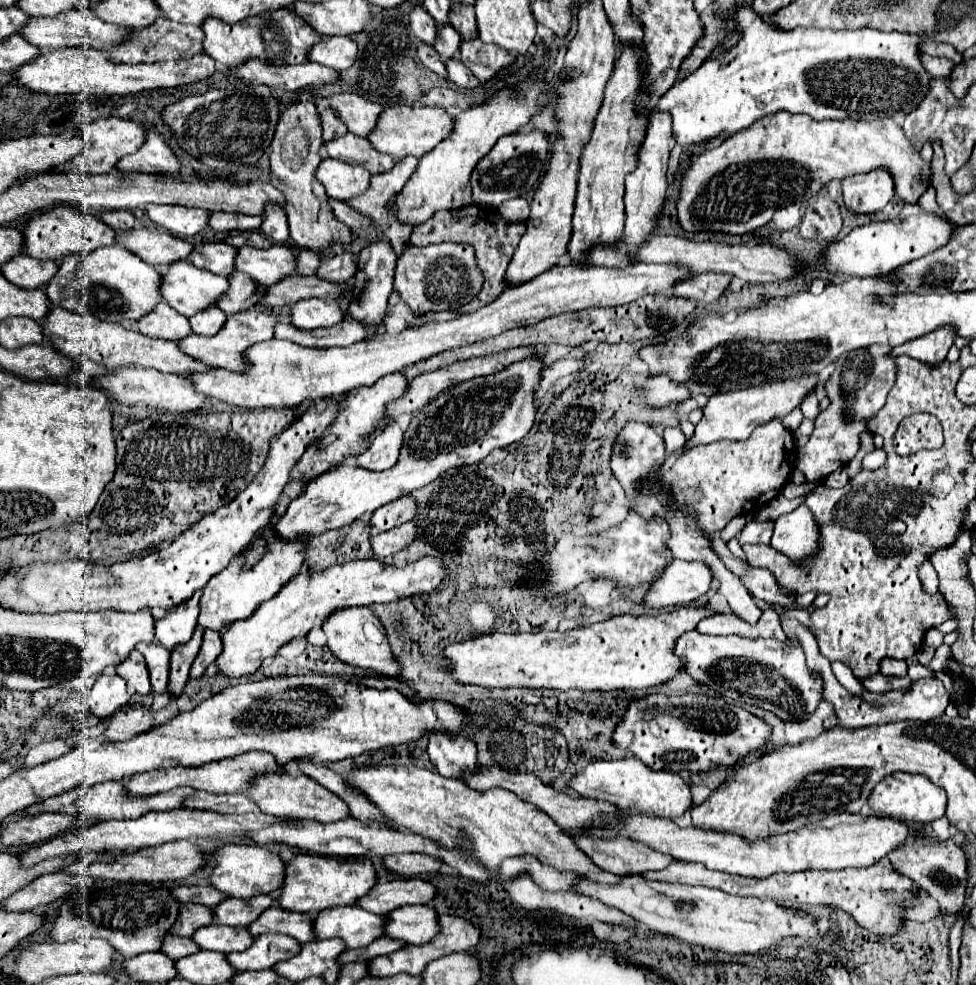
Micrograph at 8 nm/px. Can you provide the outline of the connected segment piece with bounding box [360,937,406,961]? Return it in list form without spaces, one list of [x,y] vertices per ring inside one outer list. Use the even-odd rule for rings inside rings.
[[[380,937],[378,941],[374,941],[372,945],[366,947],[364,955],[360,957],[360,961],[370,961],[374,957],[380,957],[380,955],[388,955],[388,953],[394,953],[398,949],[402,949],[406,943],[404,941],[394,941],[390,937]]]

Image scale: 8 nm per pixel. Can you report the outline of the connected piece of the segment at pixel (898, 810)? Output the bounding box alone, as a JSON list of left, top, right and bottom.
[868,773,947,823]

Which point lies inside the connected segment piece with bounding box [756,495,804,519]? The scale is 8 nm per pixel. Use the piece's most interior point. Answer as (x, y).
(780, 505)

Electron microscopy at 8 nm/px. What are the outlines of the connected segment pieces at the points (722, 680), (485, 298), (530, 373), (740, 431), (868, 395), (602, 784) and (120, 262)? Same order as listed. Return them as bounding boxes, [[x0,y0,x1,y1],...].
[[674,629,822,721],[410,205,526,313],[276,357,546,539],[686,375,820,449],[794,345,896,483],[568,757,692,819],[44,245,162,323]]

